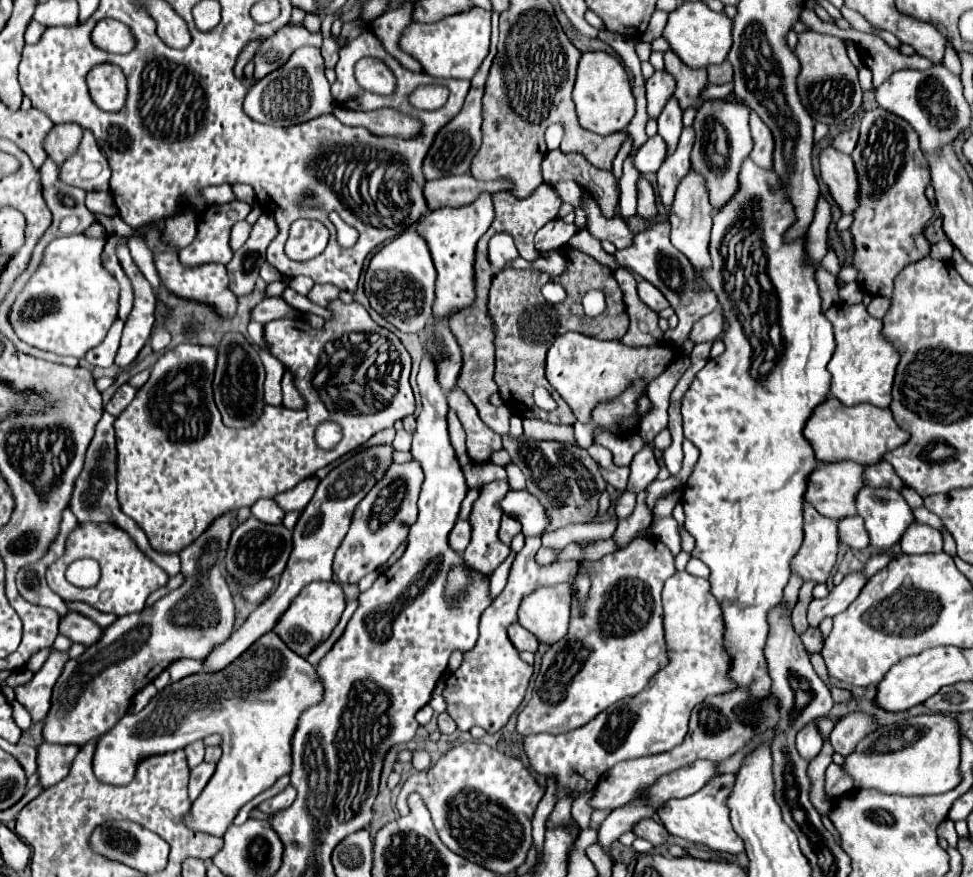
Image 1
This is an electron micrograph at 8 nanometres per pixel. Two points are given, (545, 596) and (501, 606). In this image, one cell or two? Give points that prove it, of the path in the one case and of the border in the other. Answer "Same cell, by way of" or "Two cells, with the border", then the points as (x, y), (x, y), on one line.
Two cells, with the border (518, 622), (518, 609), (526, 595), (530, 595), (532, 591), (537, 590), (541, 586), (557, 585), (563, 582), (570, 583)

